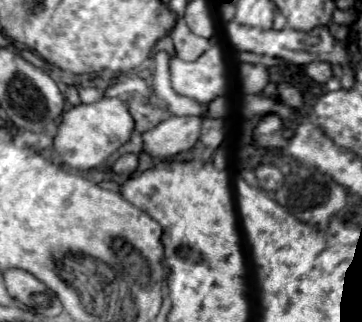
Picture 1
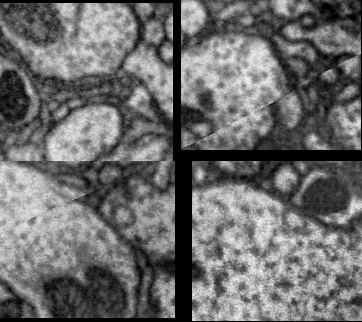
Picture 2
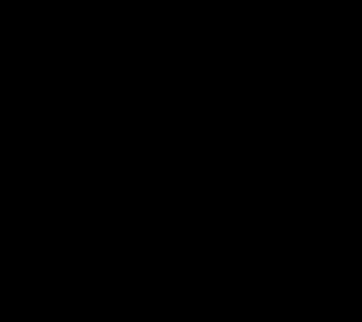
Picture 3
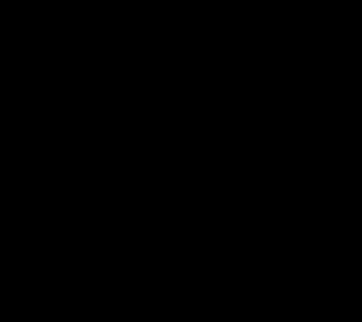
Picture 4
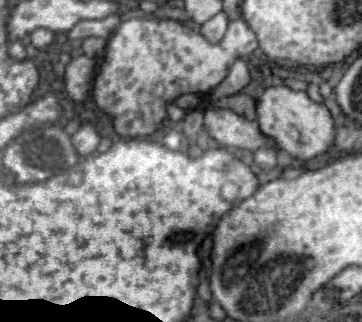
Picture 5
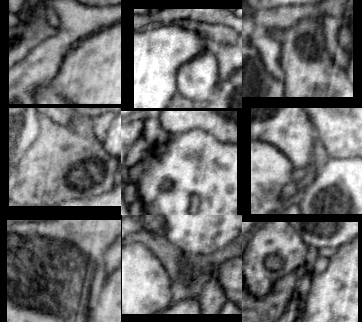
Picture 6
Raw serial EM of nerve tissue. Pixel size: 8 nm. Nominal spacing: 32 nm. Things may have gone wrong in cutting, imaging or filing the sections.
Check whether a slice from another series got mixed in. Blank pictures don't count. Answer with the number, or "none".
6

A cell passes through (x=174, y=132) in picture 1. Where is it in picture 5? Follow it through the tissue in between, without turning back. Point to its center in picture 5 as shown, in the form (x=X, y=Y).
(x=229, y=130)

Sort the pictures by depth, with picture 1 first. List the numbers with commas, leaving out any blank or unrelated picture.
1, 5, 2

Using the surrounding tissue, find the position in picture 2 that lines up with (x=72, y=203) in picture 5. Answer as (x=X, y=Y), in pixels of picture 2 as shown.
(x=295, y=245)

